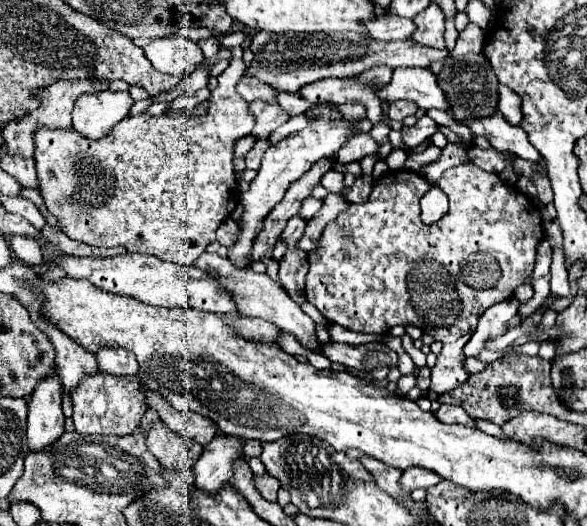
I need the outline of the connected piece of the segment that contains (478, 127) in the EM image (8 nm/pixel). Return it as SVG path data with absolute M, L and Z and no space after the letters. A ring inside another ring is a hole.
M495 110L491 118L471 118L471 122L465 122L465 126L471 128L475 136L487 138L499 152L511 152L525 160L543 162L541 154L535 150L535 146L531 146L527 134L519 126L509 124L499 110Z

